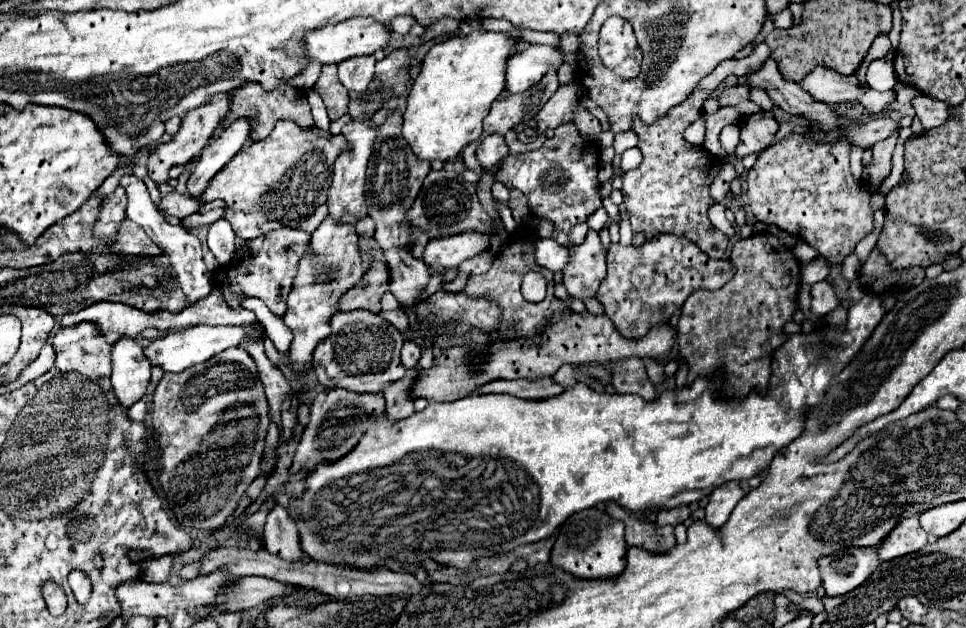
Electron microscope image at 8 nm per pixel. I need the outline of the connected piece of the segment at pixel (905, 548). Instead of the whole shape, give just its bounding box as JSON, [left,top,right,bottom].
[877,516,927,560]

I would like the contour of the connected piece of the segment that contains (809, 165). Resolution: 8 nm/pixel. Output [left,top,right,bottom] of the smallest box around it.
[747,132,873,264]

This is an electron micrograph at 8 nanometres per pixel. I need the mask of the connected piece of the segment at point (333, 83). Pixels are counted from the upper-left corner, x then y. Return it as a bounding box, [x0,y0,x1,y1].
[315,64,349,120]

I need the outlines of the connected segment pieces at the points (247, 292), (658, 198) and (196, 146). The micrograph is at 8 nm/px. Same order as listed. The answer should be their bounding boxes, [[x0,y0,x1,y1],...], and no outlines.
[[213,228,311,316],[623,44,771,258],[147,98,229,184]]

